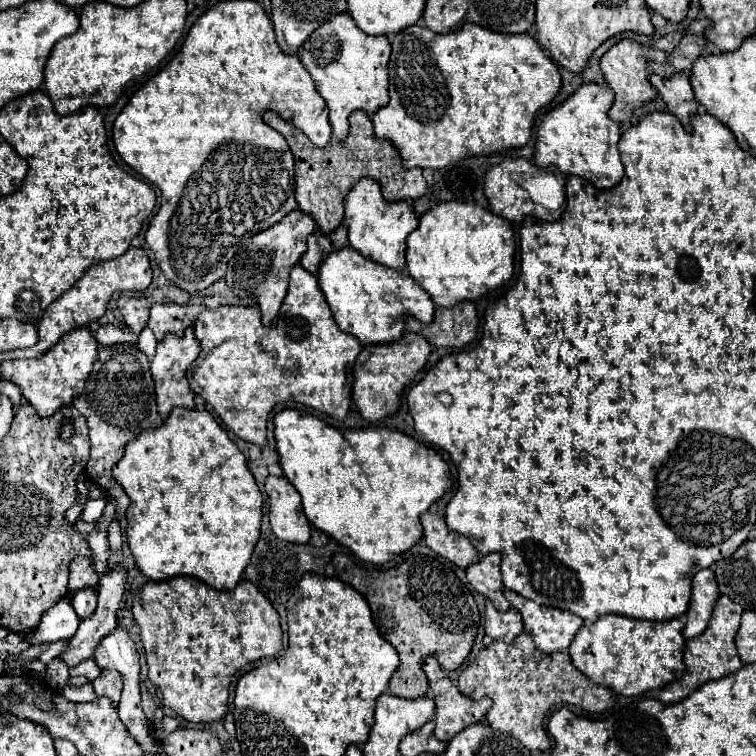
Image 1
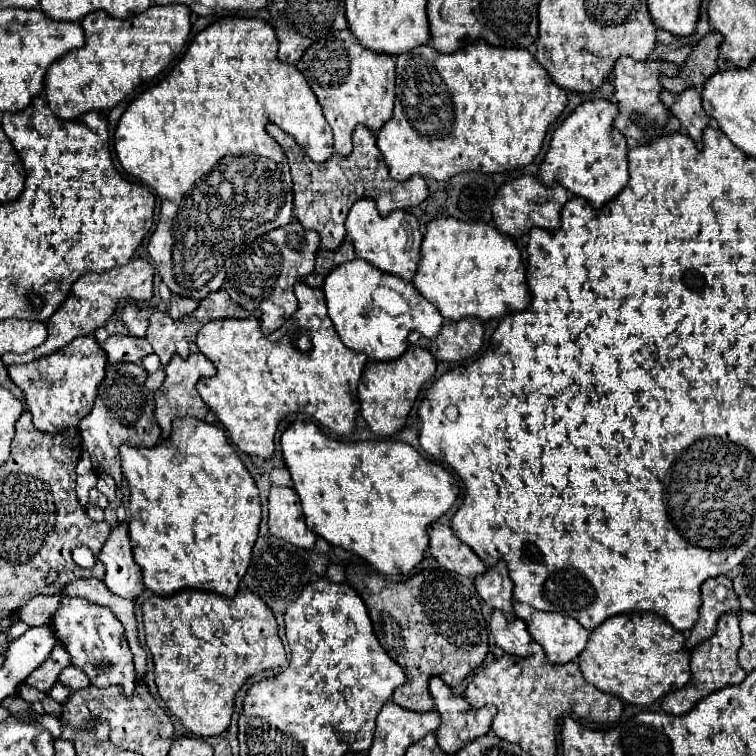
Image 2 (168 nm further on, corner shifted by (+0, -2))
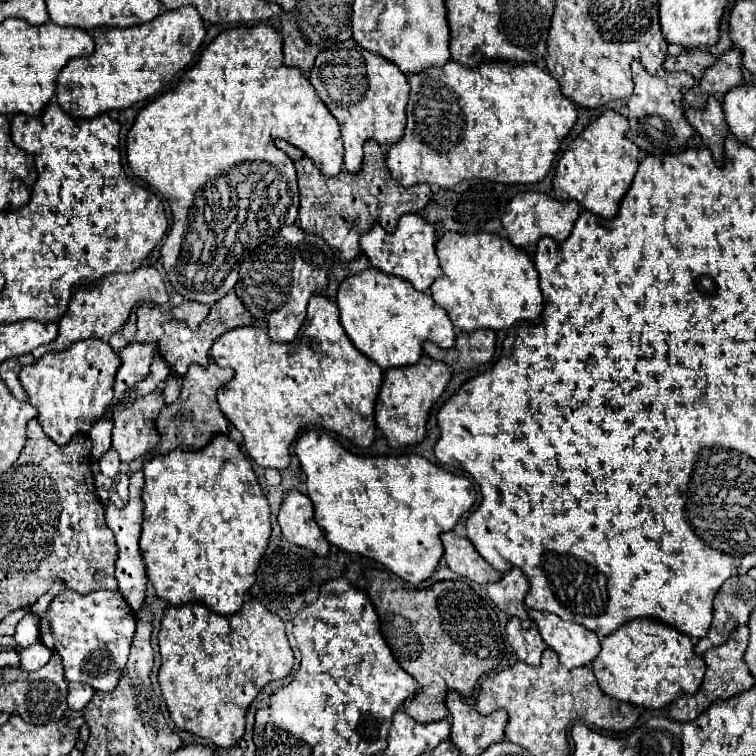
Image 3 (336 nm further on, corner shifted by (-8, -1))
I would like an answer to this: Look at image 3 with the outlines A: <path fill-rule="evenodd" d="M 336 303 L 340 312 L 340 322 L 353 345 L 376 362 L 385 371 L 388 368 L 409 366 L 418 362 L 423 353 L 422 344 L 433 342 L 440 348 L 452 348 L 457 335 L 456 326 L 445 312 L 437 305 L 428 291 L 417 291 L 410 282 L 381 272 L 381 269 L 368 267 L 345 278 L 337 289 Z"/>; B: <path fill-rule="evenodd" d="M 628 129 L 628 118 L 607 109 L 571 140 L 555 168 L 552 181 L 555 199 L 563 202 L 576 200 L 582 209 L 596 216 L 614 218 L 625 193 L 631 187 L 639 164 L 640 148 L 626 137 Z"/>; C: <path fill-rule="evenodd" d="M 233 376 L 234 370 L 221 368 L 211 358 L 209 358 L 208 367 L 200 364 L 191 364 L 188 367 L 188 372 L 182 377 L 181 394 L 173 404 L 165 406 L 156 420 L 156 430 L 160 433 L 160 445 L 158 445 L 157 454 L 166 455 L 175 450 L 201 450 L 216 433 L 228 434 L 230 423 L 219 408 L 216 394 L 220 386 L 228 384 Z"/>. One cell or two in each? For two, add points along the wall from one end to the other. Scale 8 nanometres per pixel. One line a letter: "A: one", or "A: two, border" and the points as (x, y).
A: one
B: one
C: one

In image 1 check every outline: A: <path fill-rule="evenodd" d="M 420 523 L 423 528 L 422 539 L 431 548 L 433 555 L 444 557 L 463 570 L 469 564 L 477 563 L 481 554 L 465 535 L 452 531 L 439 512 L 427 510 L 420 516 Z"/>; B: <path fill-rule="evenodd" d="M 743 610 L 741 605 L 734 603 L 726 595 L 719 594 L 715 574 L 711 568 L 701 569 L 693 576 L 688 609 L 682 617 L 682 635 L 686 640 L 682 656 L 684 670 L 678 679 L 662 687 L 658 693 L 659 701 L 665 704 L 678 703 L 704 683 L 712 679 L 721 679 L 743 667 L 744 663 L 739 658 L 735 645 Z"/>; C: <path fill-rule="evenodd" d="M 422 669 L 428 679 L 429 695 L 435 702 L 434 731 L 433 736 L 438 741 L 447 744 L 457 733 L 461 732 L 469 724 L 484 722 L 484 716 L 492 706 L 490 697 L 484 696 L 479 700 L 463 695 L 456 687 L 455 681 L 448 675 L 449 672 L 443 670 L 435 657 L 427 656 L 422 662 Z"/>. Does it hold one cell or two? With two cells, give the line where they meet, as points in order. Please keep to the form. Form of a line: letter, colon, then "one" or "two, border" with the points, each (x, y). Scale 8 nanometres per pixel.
A: one
B: two, border (720, 595), (714, 602), (706, 626), (695, 636), (685, 639)
C: one

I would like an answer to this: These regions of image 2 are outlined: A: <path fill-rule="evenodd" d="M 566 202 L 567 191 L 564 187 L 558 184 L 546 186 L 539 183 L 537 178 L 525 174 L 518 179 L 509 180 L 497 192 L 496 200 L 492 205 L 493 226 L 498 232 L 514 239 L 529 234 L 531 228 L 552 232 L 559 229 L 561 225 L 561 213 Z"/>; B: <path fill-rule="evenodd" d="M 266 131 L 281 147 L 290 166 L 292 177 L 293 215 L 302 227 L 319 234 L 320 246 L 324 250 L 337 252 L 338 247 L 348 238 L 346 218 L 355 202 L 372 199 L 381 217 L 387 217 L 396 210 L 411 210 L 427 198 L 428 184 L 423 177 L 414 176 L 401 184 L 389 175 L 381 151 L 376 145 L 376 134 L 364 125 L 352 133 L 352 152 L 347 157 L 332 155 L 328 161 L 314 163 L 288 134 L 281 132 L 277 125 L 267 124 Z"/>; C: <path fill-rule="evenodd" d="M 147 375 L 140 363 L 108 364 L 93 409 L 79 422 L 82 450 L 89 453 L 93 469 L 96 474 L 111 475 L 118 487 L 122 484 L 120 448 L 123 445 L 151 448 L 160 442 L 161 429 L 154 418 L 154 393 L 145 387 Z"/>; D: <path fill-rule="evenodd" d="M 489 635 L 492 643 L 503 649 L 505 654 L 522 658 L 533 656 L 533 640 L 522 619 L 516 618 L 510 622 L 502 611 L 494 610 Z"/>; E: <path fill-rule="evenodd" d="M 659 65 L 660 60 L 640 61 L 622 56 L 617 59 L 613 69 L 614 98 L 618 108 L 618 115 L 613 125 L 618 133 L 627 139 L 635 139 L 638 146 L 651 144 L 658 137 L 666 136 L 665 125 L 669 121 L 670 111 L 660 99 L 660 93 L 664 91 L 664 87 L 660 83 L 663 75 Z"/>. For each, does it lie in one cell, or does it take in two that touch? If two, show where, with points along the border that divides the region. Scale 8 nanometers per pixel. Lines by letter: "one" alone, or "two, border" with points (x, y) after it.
A: one
B: one
C: one
D: one
E: one

